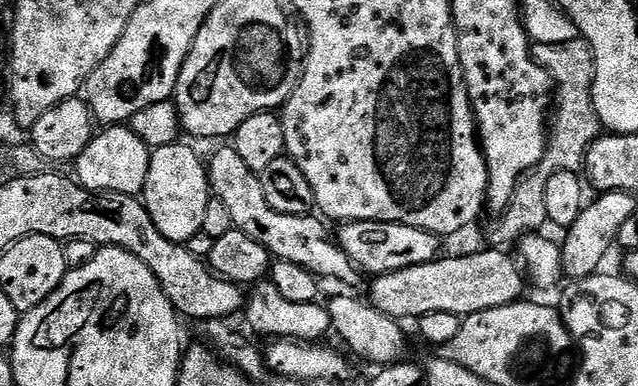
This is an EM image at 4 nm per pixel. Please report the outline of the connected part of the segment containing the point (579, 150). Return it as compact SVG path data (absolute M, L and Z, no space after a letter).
M577 36L573 41L561 42L559 45L532 44L532 58L547 70L556 87L547 152L542 164L520 180L514 198L511 199L510 206L502 216L548 216L546 214L546 185L553 171L579 173L584 168L585 154L588 152L589 146L602 134L602 125L593 106L594 54L590 44L581 36Z

